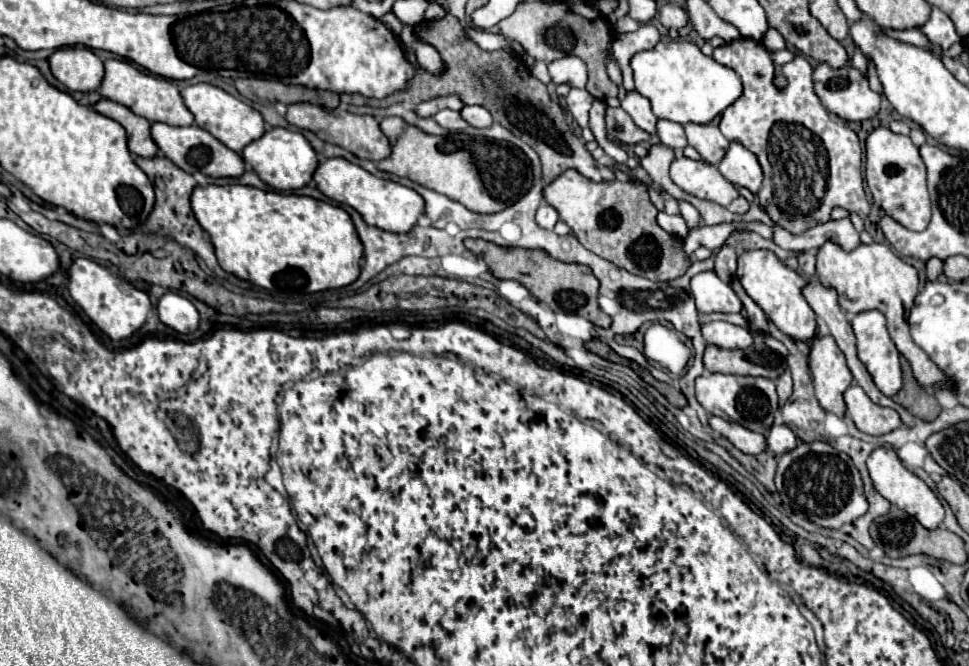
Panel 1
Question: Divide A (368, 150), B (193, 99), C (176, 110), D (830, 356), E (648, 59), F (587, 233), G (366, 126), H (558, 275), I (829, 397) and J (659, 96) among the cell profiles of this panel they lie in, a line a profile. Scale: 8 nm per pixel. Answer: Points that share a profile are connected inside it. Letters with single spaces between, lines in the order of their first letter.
A G
B
C
D I
E J
F
H

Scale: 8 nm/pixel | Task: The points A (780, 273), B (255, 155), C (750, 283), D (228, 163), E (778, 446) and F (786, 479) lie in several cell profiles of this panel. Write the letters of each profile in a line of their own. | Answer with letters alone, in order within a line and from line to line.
A C
B
D
E
F

